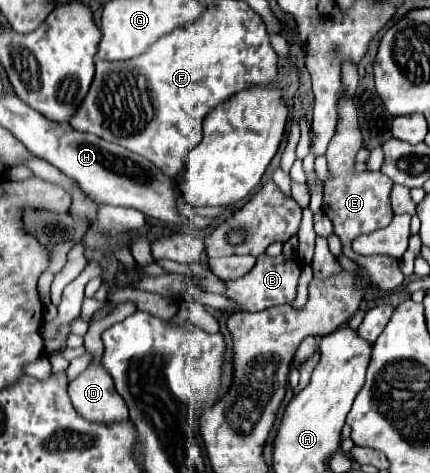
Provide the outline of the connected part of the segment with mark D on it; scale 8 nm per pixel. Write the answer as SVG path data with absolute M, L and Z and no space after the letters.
M92 362L68 386L76 410L96 422L118 422L128 418L128 408L114 388L112 376L102 362Z

